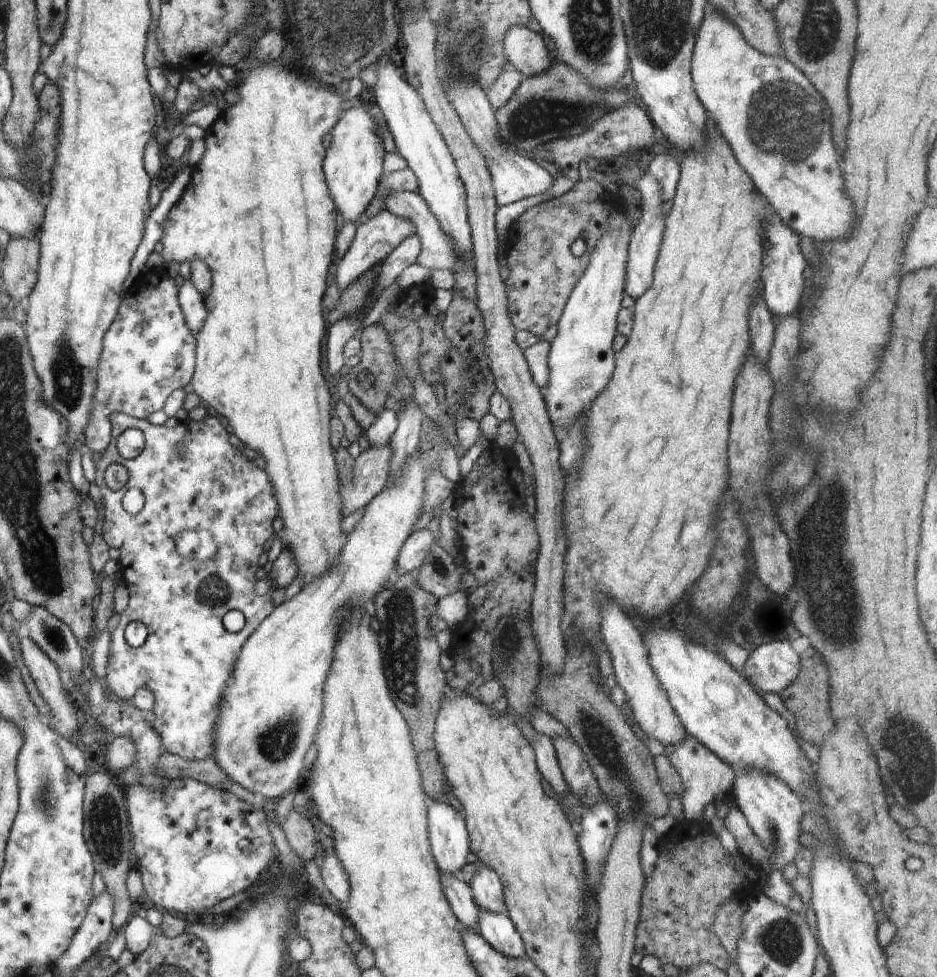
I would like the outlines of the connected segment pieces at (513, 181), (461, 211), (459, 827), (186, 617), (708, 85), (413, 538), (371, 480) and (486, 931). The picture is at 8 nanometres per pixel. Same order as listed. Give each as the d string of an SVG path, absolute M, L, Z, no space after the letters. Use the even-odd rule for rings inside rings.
M449 76L446 92L468 136L484 155L491 174L496 204L499 207L506 206L506 204L512 204L512 202L528 198L528 196L544 194L552 186L554 178L540 164L536 164L525 154L517 152L511 146L500 142L495 112L483 88L475 82L476 80L470 81L469 77L455 77L452 79Z
M390 56L378 60L373 93L377 105L385 118L386 126L393 136L396 151L406 160L416 175L419 195L428 203L430 212L436 217L442 232L452 241L453 248L461 255L461 265L453 268L455 280L452 290L459 291L465 299L477 295L477 276L473 265L473 242L466 206L465 186L460 178L456 163L444 142L443 136L432 122L419 92L405 80L402 68L394 68Z
M427 795L425 801L427 802L429 843L432 856L435 858L435 863L437 864L440 874L455 875L472 859L464 813L455 810L445 799L434 800Z
M116 413L111 425L110 446L95 463L95 468L94 483L102 492L104 505L101 535L109 547L120 550L118 568L129 592L127 608L119 614L118 626L111 632L105 684L122 701L130 701L139 688L153 692L155 701L151 721L160 735L163 750L188 760L210 758L214 754L212 733L219 715L221 694L231 677L238 653L260 622L275 607L270 593L263 596L254 593L262 546L277 536L272 528L272 522L277 516L276 498L272 494L268 475L242 455L230 431L224 428L218 416L213 413L200 421L179 421L174 428L153 425L146 419ZM128 428L142 430L145 438L144 449L133 459L124 459L116 449L118 436ZM114 462L124 465L129 476L126 484L117 491L109 489L104 482L104 472ZM130 488L140 488L145 498L143 508L135 515L122 507L122 498ZM191 530L199 534L200 546L212 538L214 550L210 556L195 552L186 558L177 552L175 538ZM234 609L240 610L245 616L245 625L238 633L230 633L222 625L222 617ZM130 622L142 622L148 629L148 636L139 647L130 647L124 639L124 629Z
M707 2L693 48L691 79L711 122L752 180L756 192L767 200L780 220L799 235L810 237L815 242L848 238L854 224L854 210L852 202L844 194L838 154L830 138L830 108L808 78L783 56L767 55L750 46L742 33ZM812 154L816 154L816 160L806 162Z
M426 528L410 533L396 557L394 574L401 577L408 573L415 573L422 566L422 561L434 541L436 540L432 532Z
M389 444L369 447L355 459L350 479L340 481L339 493L343 502L343 518L365 507L388 484L392 450Z
M479 911L478 932L500 954L513 959L527 957L524 943L508 913Z

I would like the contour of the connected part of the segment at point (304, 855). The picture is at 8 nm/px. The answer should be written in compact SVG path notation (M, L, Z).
M293 808L281 827L292 850L302 861L316 858L318 841L309 821L308 810Z

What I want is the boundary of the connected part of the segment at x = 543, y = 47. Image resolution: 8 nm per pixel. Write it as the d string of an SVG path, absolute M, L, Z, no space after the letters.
M518 25L506 33L503 51L507 60L524 78L546 72L554 55L549 44L542 40L540 33Z

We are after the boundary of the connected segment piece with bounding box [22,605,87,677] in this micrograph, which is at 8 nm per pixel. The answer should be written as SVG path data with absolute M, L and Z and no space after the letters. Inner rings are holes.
M36 605L23 622L28 626L29 637L57 668L68 670L68 674L75 674L75 677L86 673L87 668L83 662L87 652L82 650L67 624Z

